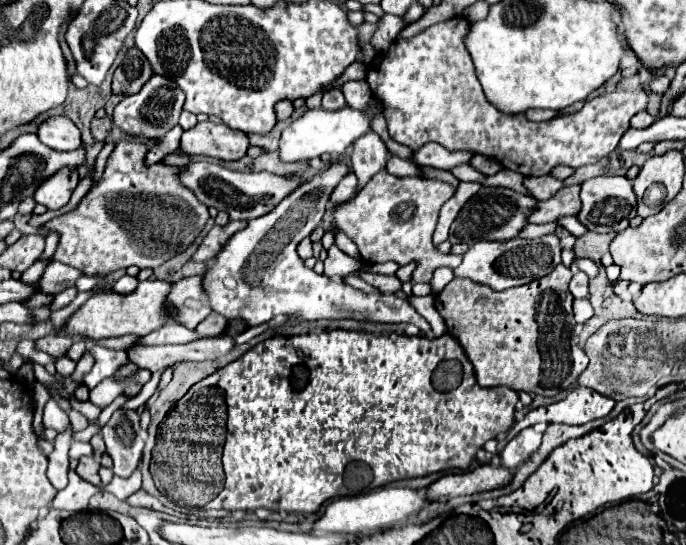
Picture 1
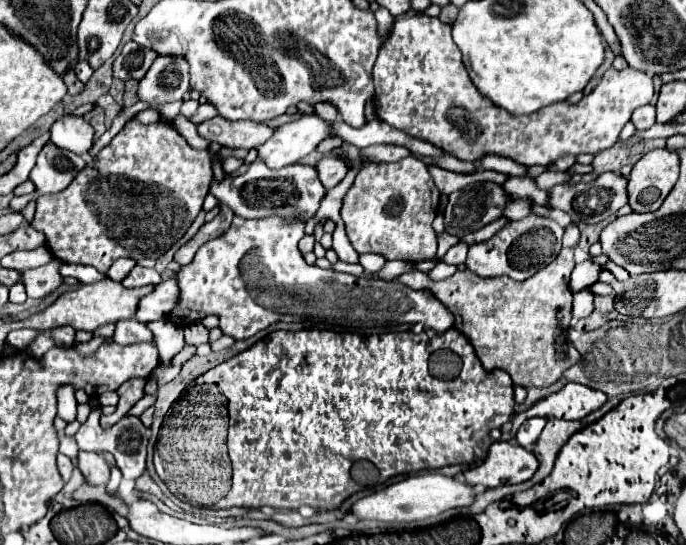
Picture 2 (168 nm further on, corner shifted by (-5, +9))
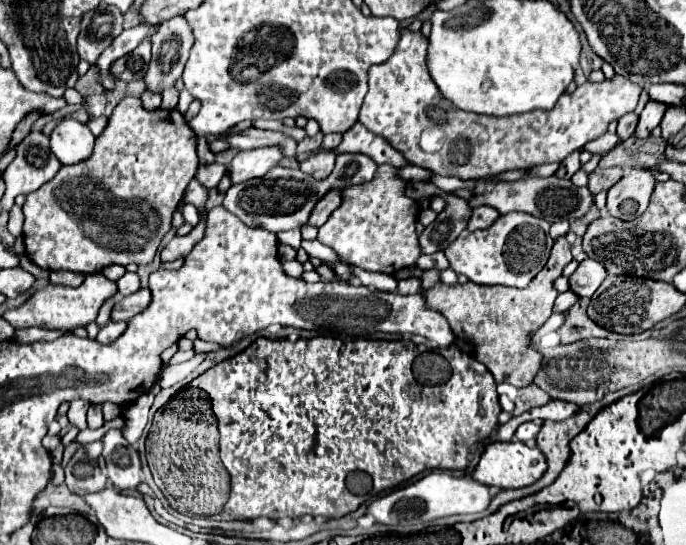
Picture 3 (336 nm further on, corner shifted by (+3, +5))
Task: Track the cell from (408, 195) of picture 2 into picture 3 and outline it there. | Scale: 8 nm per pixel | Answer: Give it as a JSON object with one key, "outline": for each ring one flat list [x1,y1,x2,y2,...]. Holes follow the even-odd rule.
{"outline":[[379,165,369,183,349,185,343,189,343,203,331,213,325,225,319,227,317,239,329,245,345,263,357,265,365,271,397,273,413,265,423,253,415,223,419,217,419,203,407,193,407,181,399,177,393,165]]}

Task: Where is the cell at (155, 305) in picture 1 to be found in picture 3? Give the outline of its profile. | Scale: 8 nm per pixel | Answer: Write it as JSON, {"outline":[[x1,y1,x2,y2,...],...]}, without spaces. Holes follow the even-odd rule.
{"outline":[[101,273,87,275,85,281,79,287,63,287,63,285,47,285,45,289,39,289,27,303,23,303,17,309,9,309,3,313,3,319,13,325,13,329,25,329,25,327,43,327,43,329,61,329,61,331,73,331,77,327,87,327,95,321,101,305,105,299,117,295,117,285,109,281]]}

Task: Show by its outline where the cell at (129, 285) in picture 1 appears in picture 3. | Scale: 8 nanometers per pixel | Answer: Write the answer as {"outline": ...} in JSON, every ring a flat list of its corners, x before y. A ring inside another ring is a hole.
{"outline":[[125,273,125,275,117,281,117,287,119,287,119,295,129,295,129,293,139,291,139,289,141,289,139,275,137,275,137,273]]}

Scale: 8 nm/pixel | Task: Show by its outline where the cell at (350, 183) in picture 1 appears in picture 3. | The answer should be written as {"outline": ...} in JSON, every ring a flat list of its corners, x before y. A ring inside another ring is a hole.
{"outline":[[319,153,301,163,301,171,315,177,315,179,327,179,335,167,335,155,333,153]]}

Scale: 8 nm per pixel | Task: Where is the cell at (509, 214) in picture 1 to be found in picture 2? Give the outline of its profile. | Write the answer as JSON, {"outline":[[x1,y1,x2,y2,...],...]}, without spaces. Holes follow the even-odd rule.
{"outline":[[497,183,467,185,449,195,445,207,445,231,455,237,463,237,471,231,501,217,501,211,509,195]]}

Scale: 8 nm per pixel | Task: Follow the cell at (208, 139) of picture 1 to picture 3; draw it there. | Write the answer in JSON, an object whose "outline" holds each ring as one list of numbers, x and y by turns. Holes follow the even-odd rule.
{"outline":[[255,127,243,129,239,133,225,133,223,141,235,149,257,149,257,147,267,147,267,145,279,145,287,157,293,157,295,147,297,147,297,143,283,133,263,131,263,129,255,129]]}

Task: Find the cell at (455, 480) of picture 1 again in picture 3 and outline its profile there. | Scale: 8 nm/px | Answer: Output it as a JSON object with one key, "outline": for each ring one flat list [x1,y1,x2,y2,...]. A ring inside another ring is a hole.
{"outline":[[521,441,515,443,491,443,487,447,487,451,481,455,475,471,473,471,473,479,487,485,487,487,499,487,499,489,515,489,515,487,527,487,531,483,535,483,543,473,545,473,545,457,537,447,529,447]]}

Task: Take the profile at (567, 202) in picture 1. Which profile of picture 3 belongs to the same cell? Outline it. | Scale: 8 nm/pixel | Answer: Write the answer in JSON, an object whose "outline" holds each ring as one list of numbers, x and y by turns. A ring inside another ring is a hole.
{"outline":[[481,205,481,207,475,207,473,209,473,215,469,219,469,231,477,231,477,229,487,229,495,223,495,219,499,219,499,211,495,207,489,207,489,205]]}

